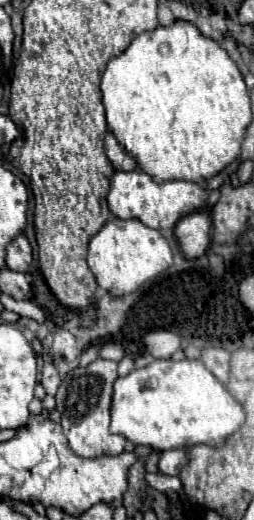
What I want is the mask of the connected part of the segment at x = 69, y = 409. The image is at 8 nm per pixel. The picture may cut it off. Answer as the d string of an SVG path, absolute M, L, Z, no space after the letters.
M97 358L85 368L71 370L55 398L57 410L61 412L61 426L63 434L69 440L69 446L79 456L99 456L99 454L121 454L125 450L127 440L123 436L109 434L109 420L111 420L111 402L113 402L113 384L117 380L117 364L111 360Z

